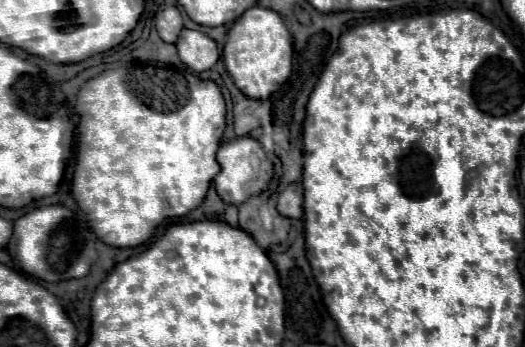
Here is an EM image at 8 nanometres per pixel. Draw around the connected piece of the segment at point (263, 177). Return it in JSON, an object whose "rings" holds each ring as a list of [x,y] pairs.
{"rings":[[[238,137],[234,141],[226,141],[220,145],[216,153],[216,161],[220,163],[220,173],[214,179],[214,187],[224,203],[230,205],[242,205],[248,197],[264,191],[270,181],[272,163],[268,161],[262,145],[252,137]]]}

